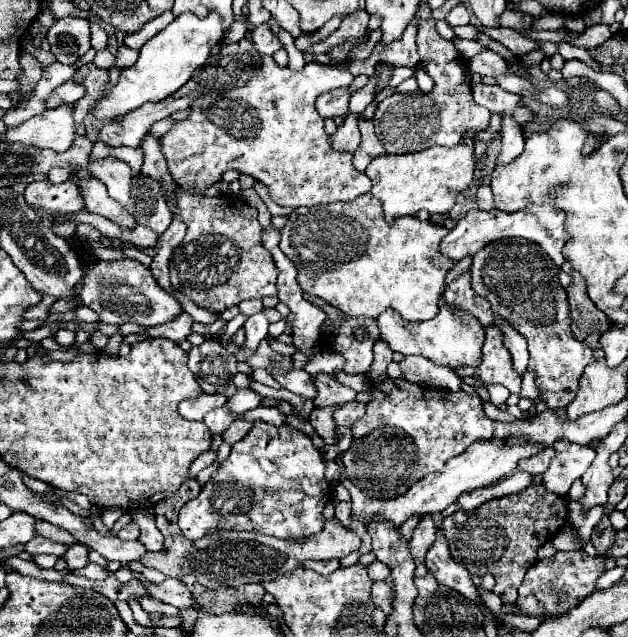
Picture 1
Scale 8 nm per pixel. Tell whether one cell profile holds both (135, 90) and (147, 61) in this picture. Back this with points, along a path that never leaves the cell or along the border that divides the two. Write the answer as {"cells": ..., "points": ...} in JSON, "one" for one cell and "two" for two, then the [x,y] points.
{"cells":"one","points":[[143,76]]}

